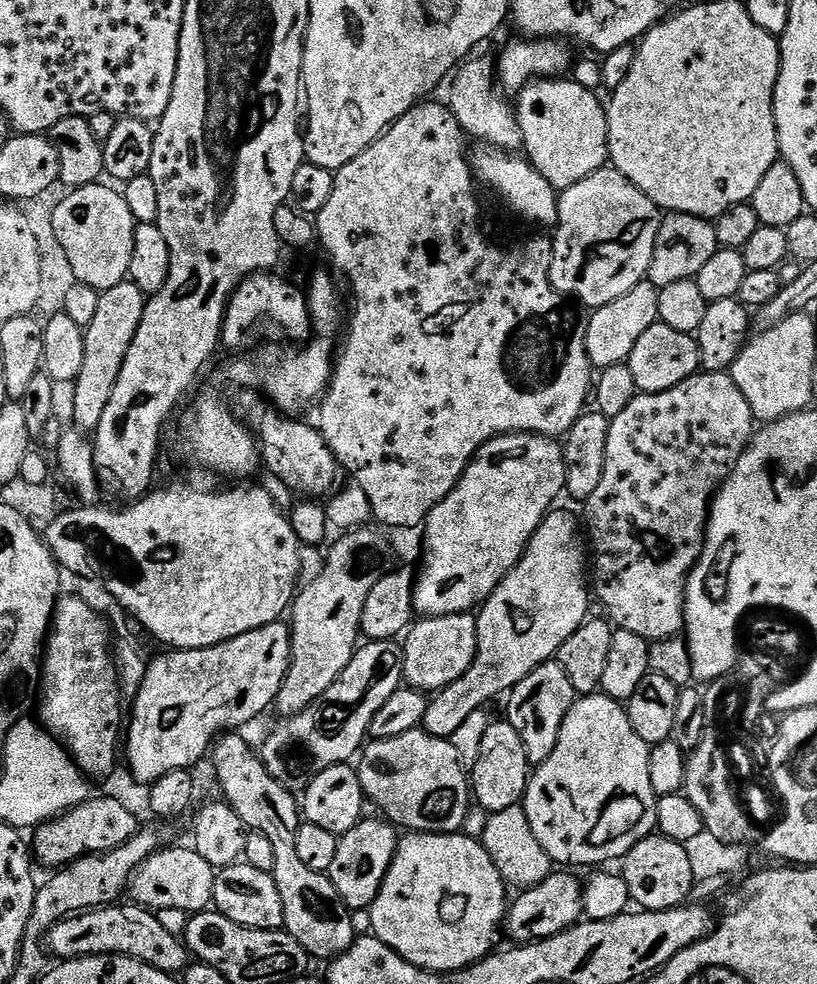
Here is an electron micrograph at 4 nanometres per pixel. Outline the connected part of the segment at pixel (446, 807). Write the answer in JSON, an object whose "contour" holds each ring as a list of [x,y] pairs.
{"contour":[[[420,728],[398,738],[369,739],[359,753],[358,771],[365,797],[385,812],[393,825],[408,832],[459,833],[468,816],[470,776],[451,740],[434,738]]]}

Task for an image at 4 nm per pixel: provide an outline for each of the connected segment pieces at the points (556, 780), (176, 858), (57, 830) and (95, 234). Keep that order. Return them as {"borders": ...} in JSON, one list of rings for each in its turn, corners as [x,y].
{"borders":[[[[603,694],[580,696],[572,709],[566,714],[566,722],[562,722],[562,730],[558,734],[558,746],[554,746],[554,752],[546,762],[535,765],[534,771],[529,775],[528,788],[524,792],[522,807],[526,818],[530,822],[530,830],[534,830],[534,838],[542,845],[542,850],[556,866],[570,866],[566,864],[596,864],[592,866],[604,866],[607,860],[623,861],[628,851],[638,842],[642,842],[648,836],[657,831],[656,826],[656,801],[658,799],[654,786],[650,786],[650,754],[651,747],[634,734],[634,726],[630,726],[630,718],[625,705],[619,700],[612,700]]],[[[168,846],[161,847],[160,851],[155,852],[152,857],[146,862],[142,862],[136,872],[132,875],[130,881],[130,896],[132,896],[137,905],[143,906],[149,910],[182,910],[189,914],[205,911],[212,904],[212,895],[214,894],[214,882],[216,881],[217,869],[210,866],[210,862],[206,862],[206,858],[202,858],[202,854],[198,854],[195,847],[187,846],[188,848],[168,848]]],[[[100,796],[97,800],[92,798],[37,827],[34,832],[34,856],[48,870],[59,870],[82,856],[95,856],[122,846],[141,827],[141,821],[136,821],[135,814],[122,801],[112,796]]],[[[104,182],[87,184],[85,188],[77,188],[67,193],[64,201],[57,203],[53,210],[52,222],[54,233],[66,250],[67,261],[74,270],[76,283],[85,284],[102,293],[110,290],[110,286],[118,286],[128,279],[130,270],[130,254],[134,254],[134,230],[136,219],[130,214],[130,206],[126,206],[123,195],[112,188],[107,188]]]]}

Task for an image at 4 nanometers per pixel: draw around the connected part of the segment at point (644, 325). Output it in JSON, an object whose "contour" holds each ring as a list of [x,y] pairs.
{"contour":[[[646,278],[630,294],[622,294],[622,298],[614,298],[606,306],[595,309],[592,317],[587,317],[584,333],[586,334],[586,350],[593,369],[603,370],[610,366],[623,364],[630,358],[634,346],[638,346],[638,338],[650,330],[660,319],[658,314],[658,298],[660,289],[655,288]]]}

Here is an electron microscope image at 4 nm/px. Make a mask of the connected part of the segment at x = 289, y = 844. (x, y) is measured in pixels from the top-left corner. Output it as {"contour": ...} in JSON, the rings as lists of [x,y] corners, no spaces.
{"contour":[[[225,734],[212,745],[210,761],[216,767],[216,780],[224,791],[223,799],[242,818],[244,827],[260,832],[274,846],[274,870],[271,872],[282,894],[283,931],[289,932],[308,952],[323,962],[341,956],[350,947],[357,933],[352,925],[352,912],[338,894],[332,877],[310,870],[298,858],[298,830],[302,823],[302,808],[297,797],[283,788],[266,770],[257,749],[251,748],[240,734]]]}

